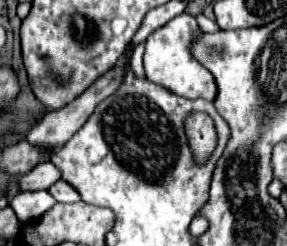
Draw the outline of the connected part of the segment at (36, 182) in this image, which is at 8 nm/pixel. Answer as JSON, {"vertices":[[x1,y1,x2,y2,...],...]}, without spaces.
{"vertices":[[42,161,22,177,20,185,22,191,38,191,38,189,50,189,60,179,62,171,58,171,58,167,52,161]]}

